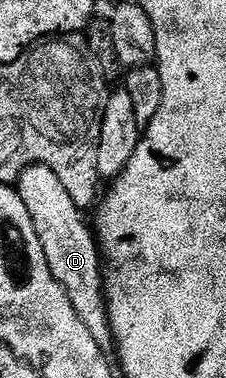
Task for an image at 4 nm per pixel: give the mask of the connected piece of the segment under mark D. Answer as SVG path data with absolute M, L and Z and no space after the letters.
M32 164L21 174L18 191L22 202L26 202L26 210L30 210L30 218L34 218L34 230L38 234L38 242L42 242L42 250L46 254L46 262L50 266L50 274L66 290L70 304L78 310L86 328L94 337L94 342L105 350L114 344L112 322L109 316L108 293L104 290L106 265L102 259L100 245L93 229L84 221L85 213L70 198L70 190L62 186L58 174L45 164Z

